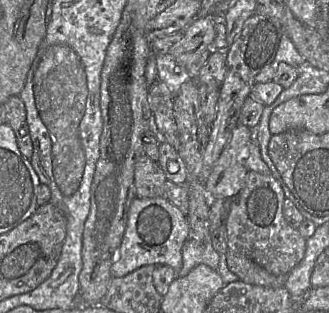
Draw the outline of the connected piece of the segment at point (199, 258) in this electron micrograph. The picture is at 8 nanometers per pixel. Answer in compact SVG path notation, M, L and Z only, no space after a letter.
M190 234L187 238L182 247L182 268L178 271L178 276L186 276L199 264L205 264L218 272L220 255L213 248L211 240L196 242L190 238Z

